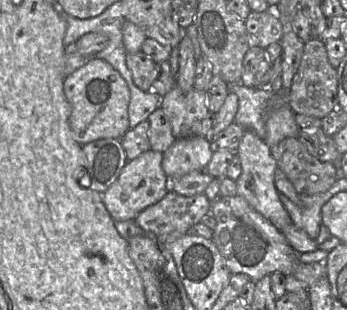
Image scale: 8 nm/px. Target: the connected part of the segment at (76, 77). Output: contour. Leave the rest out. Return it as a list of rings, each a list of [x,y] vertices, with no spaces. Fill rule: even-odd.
[[[90,58],[85,65],[65,77],[63,90],[71,105],[69,116],[71,135],[81,146],[98,139],[121,139],[130,129],[128,116],[130,90],[119,72],[108,62]]]

